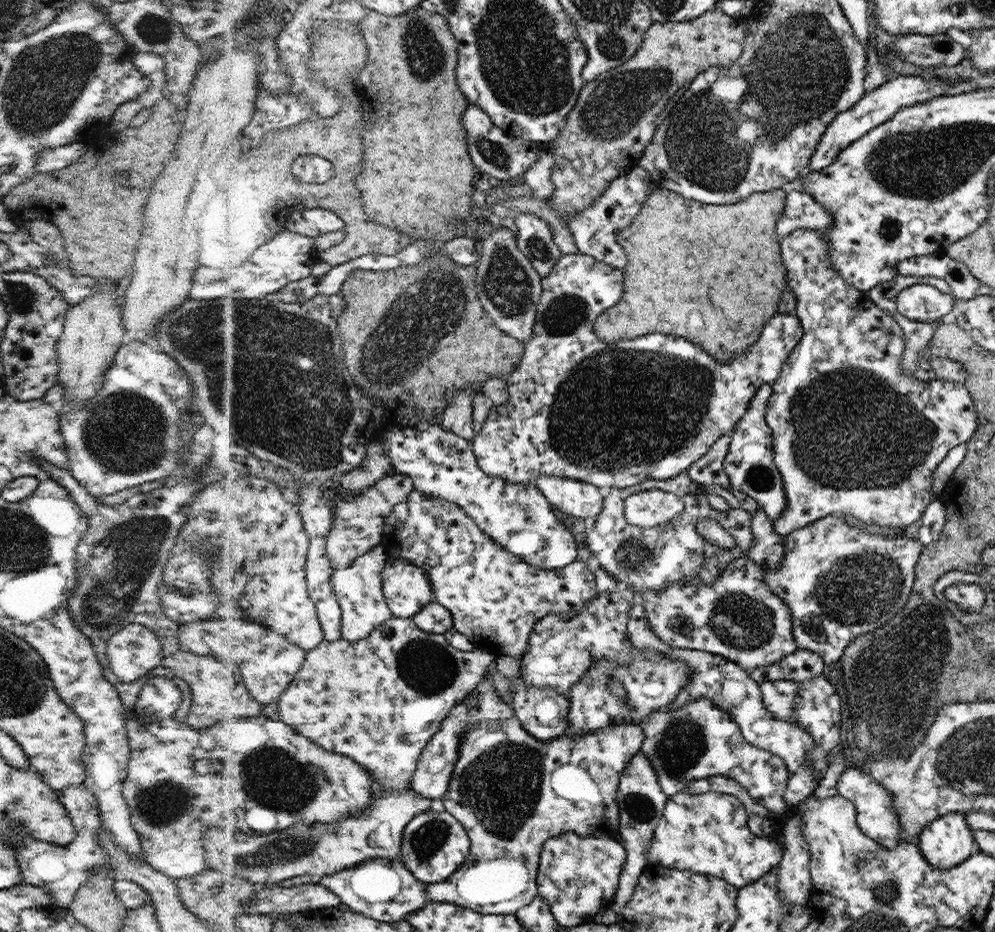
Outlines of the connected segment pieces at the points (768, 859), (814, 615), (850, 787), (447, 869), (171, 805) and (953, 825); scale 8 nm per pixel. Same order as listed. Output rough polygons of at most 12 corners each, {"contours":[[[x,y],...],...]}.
{"contours":[[[719,792],[672,795],[649,867],[738,889],[783,860]],[[830,515],[763,579],[838,662],[911,596],[924,544]],[[860,768],[837,794],[853,802],[862,834],[896,843],[903,828],[893,794]],[[450,811],[406,827],[399,860],[426,884],[449,882],[472,837]],[[166,676],[125,720],[152,869],[208,870],[211,826],[334,824],[373,773],[266,716],[195,729]],[[962,812],[928,823],[917,840],[938,869],[979,851]]]}

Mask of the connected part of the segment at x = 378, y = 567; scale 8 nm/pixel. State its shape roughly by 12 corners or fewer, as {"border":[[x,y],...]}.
{"border":[[380,544],[334,571],[343,639],[368,639],[395,617]]}

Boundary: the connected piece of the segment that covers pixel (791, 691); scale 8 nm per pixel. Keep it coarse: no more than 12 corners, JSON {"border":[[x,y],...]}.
{"border":[[761,684],[764,704],[776,719],[791,720],[799,686]]}

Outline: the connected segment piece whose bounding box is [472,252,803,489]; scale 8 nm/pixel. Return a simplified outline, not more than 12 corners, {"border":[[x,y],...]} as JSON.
{"border":[[562,255],[473,438],[508,484],[668,480],[803,338],[609,343],[623,269]]}

